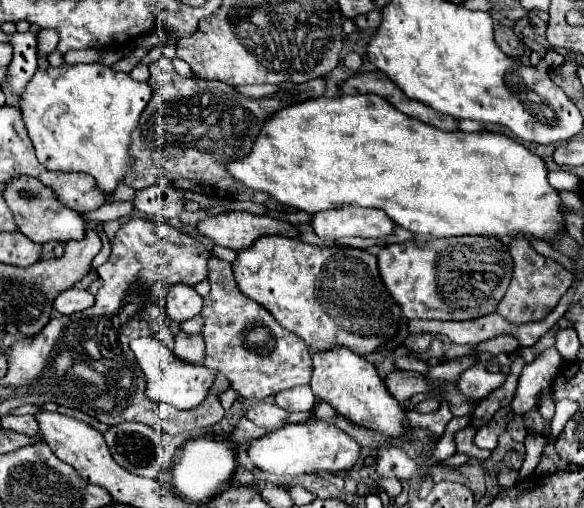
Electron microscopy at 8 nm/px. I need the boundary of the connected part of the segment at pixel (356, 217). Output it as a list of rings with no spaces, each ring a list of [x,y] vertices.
[[[341,207],[319,211],[311,217],[313,231],[323,239],[341,239],[341,237],[387,237],[393,231],[393,221],[385,217],[379,209],[357,209]]]

